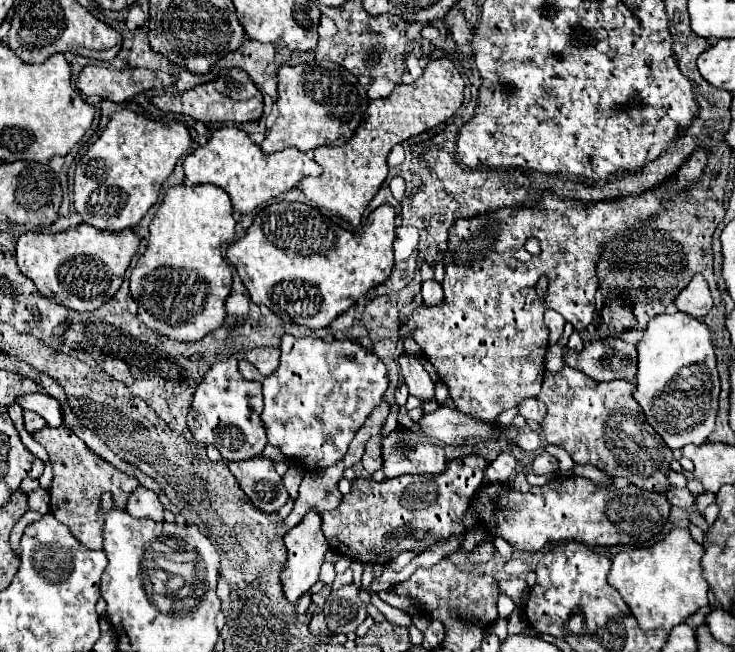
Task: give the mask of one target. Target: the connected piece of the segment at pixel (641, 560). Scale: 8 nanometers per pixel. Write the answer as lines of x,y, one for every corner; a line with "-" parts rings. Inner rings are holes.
674,528
662,542
652,548
628,548
612,558
608,582
622,594
622,600
638,620
638,626
648,630
672,630
686,622
696,610
708,606
708,582
702,576
700,560
704,546
696,544
688,530

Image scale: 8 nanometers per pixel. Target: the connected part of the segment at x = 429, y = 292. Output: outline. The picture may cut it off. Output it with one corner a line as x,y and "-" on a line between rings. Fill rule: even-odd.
428,280
428,282
422,282
422,296
424,296
426,306
438,306
442,304
444,292
436,280

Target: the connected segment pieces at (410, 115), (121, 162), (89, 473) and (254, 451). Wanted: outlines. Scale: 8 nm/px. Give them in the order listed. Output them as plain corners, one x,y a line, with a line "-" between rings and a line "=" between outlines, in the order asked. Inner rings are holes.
434,60
414,84
398,84
388,98
372,100
358,130
342,146
320,146
314,150
314,160
322,166
318,178
304,178
300,190
320,210
340,216
352,226
360,224
362,212
388,178
386,156
392,146
414,138
446,120
450,120
464,102
464,80
456,66
448,60
=
118,110
100,138
86,150
74,170
74,208
86,224
120,232
134,228
156,204
160,186
172,174
178,158
190,150
190,132
184,124
162,124
132,110
=
46,426
34,432
32,436
50,454
50,462
54,470
54,480
50,488
52,516
58,522
66,524
74,534
74,538
78,538
86,548
102,550
102,516
98,510
98,496
102,492
110,492
114,498
114,506
124,508
128,496
138,488
138,480
116,470
114,466
92,454
88,446
74,432
70,432
68,426
58,426
58,428
=
240,352
226,362
216,362
206,378
194,392
192,408
188,414
188,426
200,444
214,444
226,462
240,462
258,456
266,446
266,434
262,430
262,384
244,380
238,370

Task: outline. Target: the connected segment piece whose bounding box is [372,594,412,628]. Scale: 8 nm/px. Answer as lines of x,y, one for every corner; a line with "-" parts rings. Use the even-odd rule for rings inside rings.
372,594
372,604
386,616
388,622
398,624
398,626
404,626
404,628
408,628
408,626
412,624
412,616
410,616
410,614
400,612
400,610
396,610
396,608
392,608
392,606
388,606
388,604
384,604
384,602
378,598
378,594

